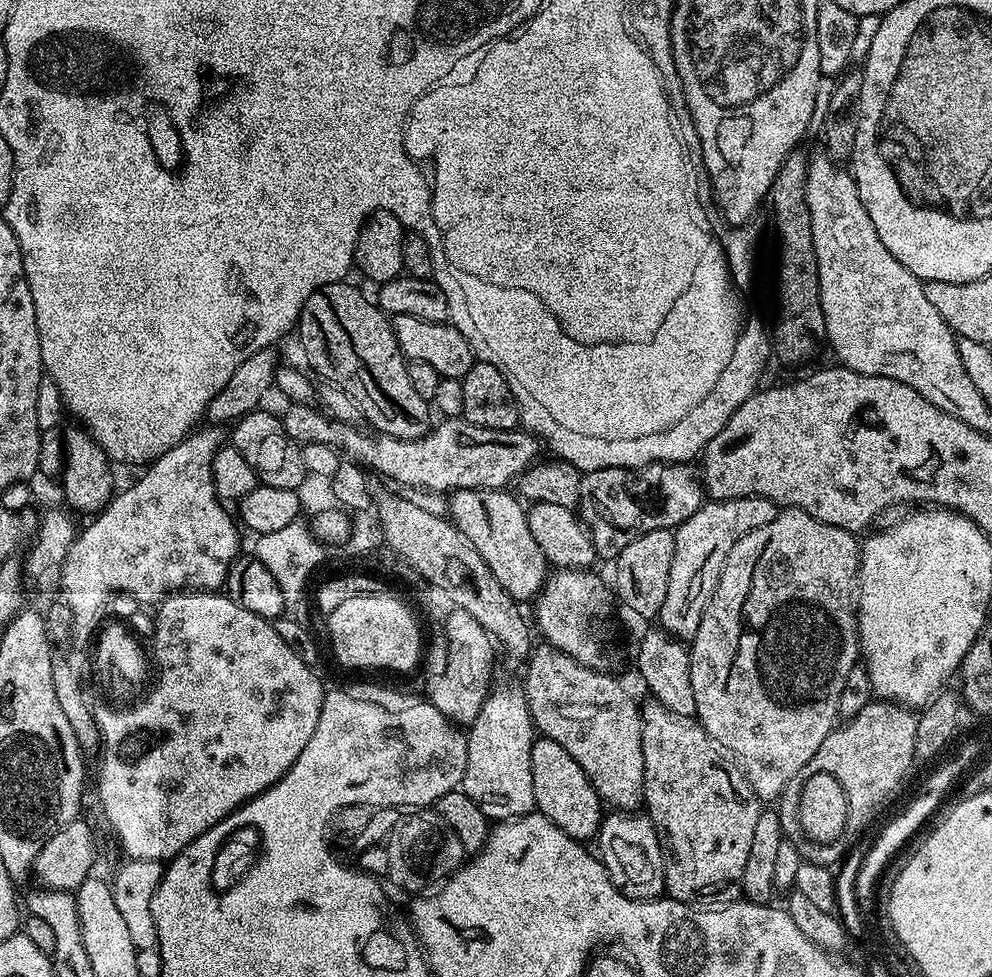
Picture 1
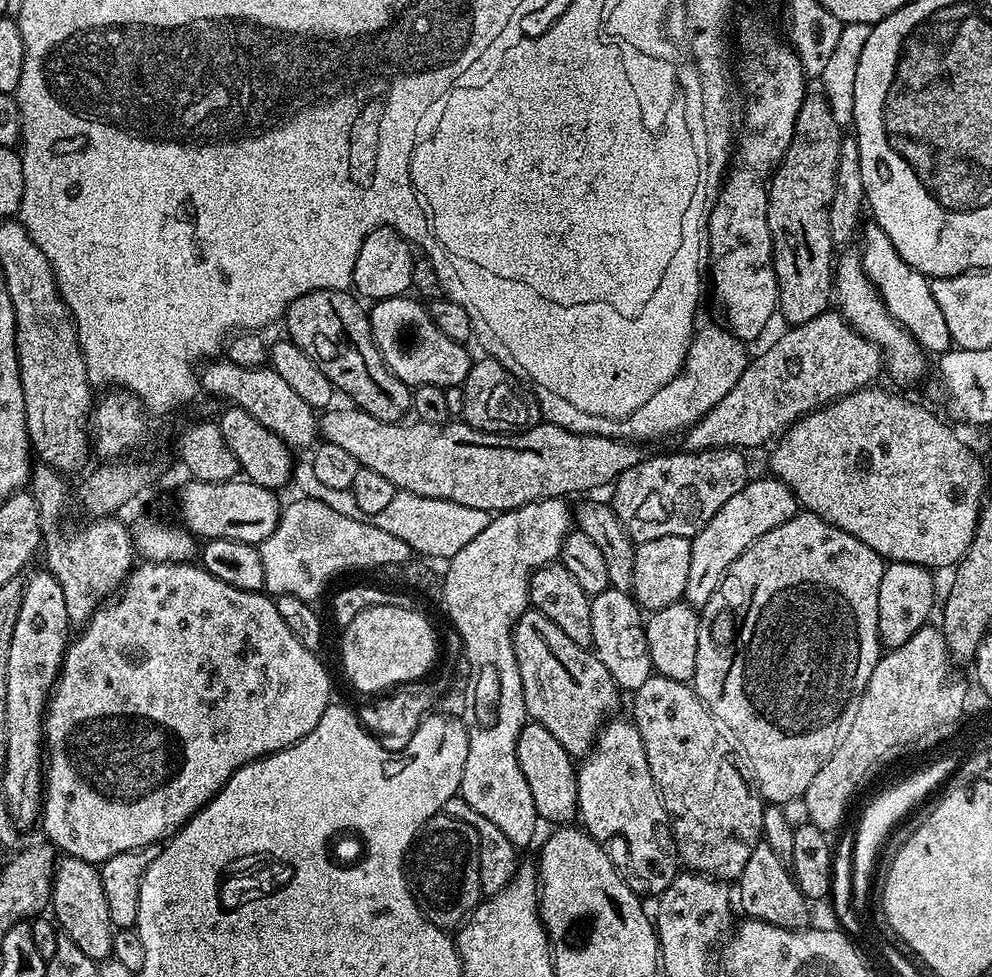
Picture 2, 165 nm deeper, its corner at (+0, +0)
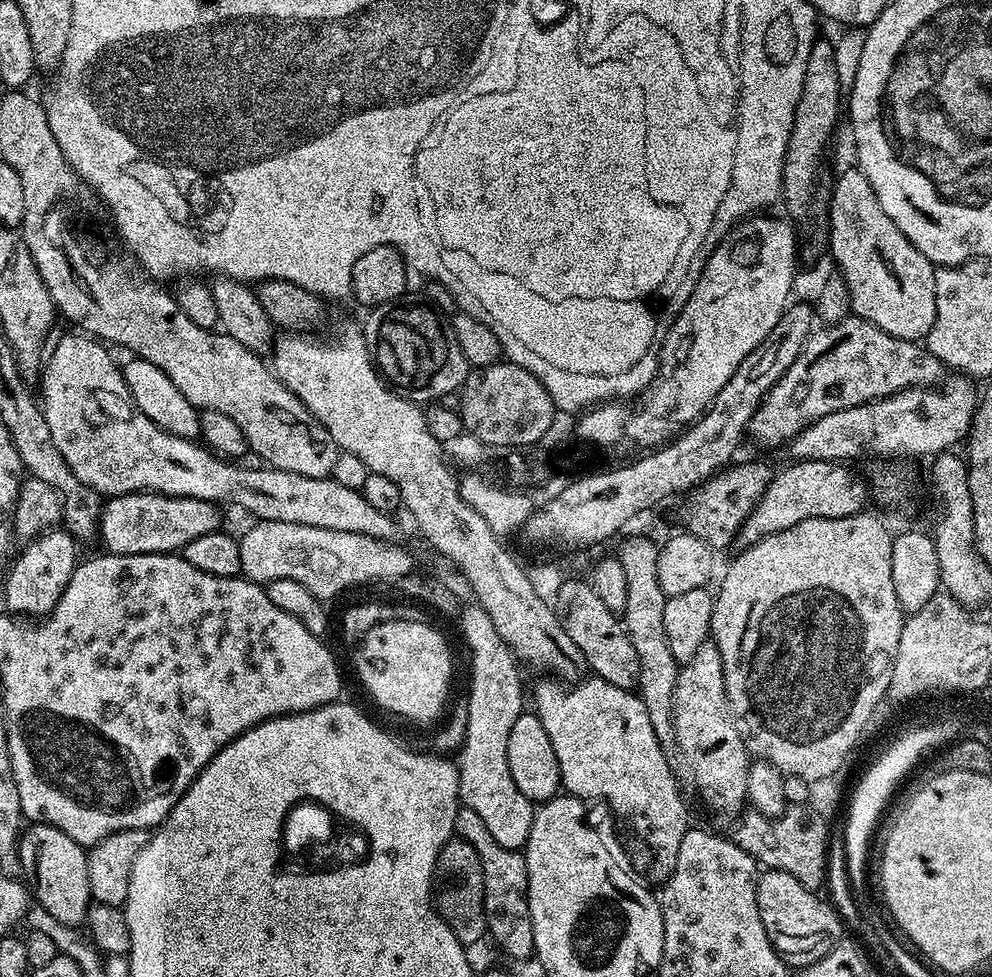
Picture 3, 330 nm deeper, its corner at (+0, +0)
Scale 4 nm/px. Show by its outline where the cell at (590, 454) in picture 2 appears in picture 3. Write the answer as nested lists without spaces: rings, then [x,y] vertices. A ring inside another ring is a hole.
[[[849,314],[837,324],[826,324],[808,333],[808,341],[802,346],[798,358],[782,374],[776,385],[768,391],[766,398],[758,406],[754,418],[748,423],[747,435],[756,444],[764,448],[776,448],[787,445],[802,430],[806,430],[818,418],[862,406],[871,400],[880,400],[884,396],[893,396],[907,388],[931,388],[945,379],[944,363],[923,344],[914,340],[903,340],[886,334],[878,326],[863,320],[861,316]]]

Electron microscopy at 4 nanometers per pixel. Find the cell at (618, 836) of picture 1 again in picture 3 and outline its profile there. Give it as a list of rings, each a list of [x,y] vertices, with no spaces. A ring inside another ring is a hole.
[[[540,678],[536,684],[536,689],[531,689],[530,700],[534,705],[534,711],[542,726],[546,726],[546,734],[550,734],[550,742],[554,742],[554,754],[558,754],[558,770],[560,771],[560,783],[563,791],[569,796],[579,796],[581,800],[588,802],[592,800],[605,800],[609,804],[611,811],[625,812],[636,820],[636,825],[642,829],[642,834],[647,834],[652,840],[656,840],[658,846],[658,862],[656,869],[661,878],[667,878],[674,874],[674,866],[678,862],[678,846],[682,846],[682,838],[688,833],[690,821],[688,821],[688,808],[684,805],[684,800],[680,797],[680,788],[676,785],[676,776],[672,773],[672,768],[668,765],[666,749],[660,745],[658,738],[654,734],[654,726],[650,726],[650,714],[646,714],[646,706],[640,701],[639,695],[635,691],[610,686],[610,682],[599,678],[585,678],[573,683],[571,687],[567,683],[556,678]]]

